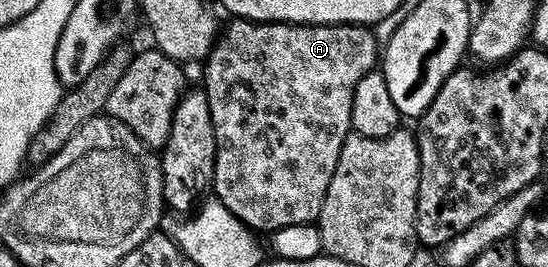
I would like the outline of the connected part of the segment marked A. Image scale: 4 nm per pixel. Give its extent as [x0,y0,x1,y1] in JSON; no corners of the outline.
[201,18,381,234]

